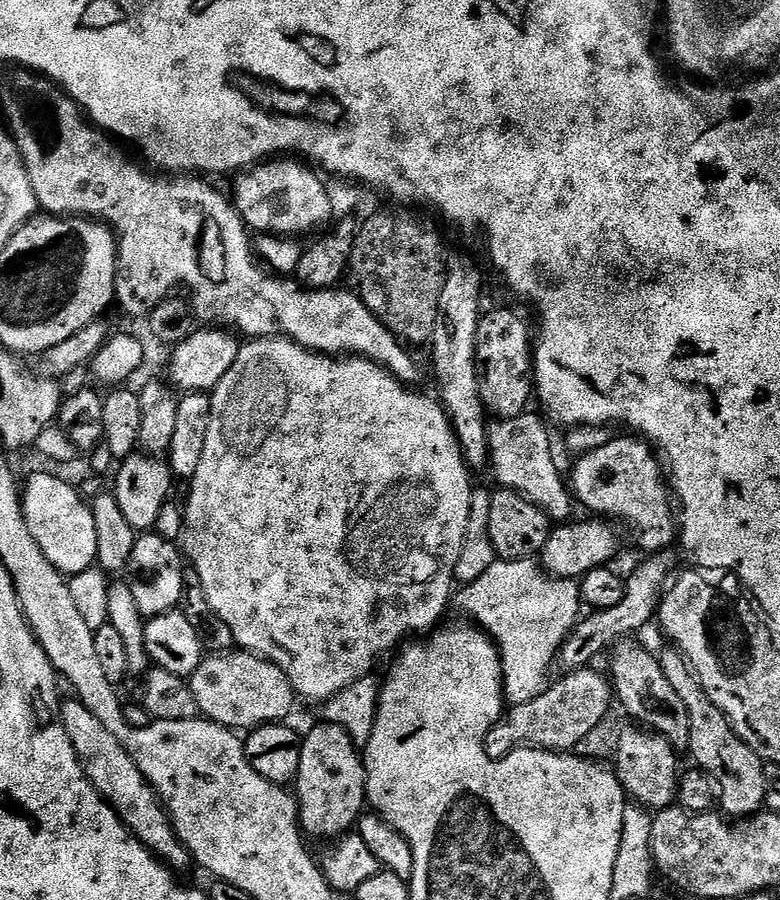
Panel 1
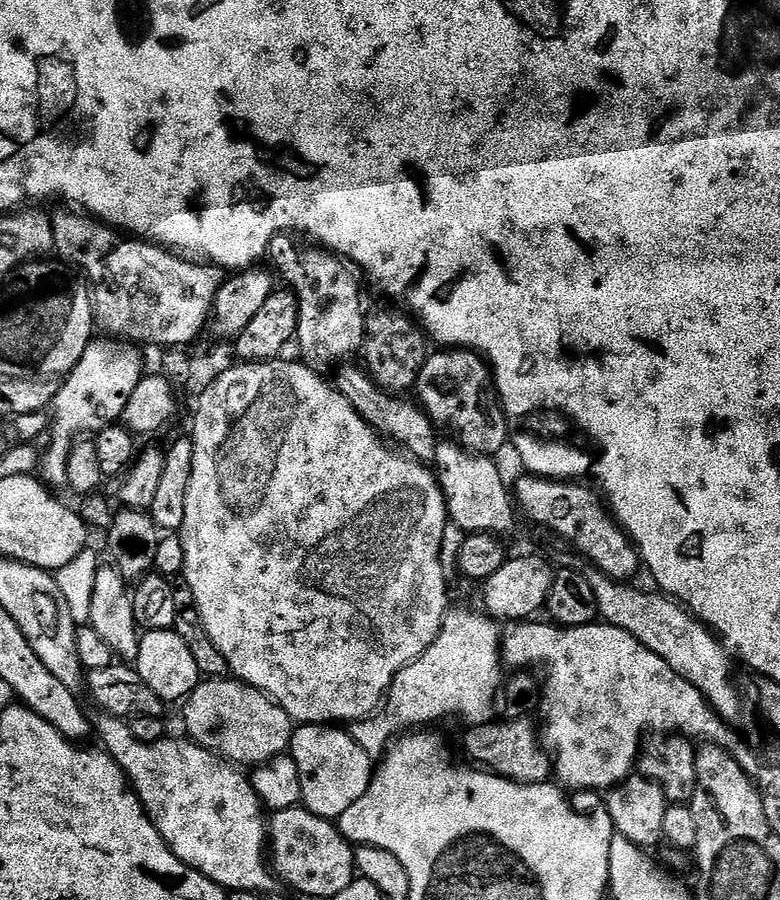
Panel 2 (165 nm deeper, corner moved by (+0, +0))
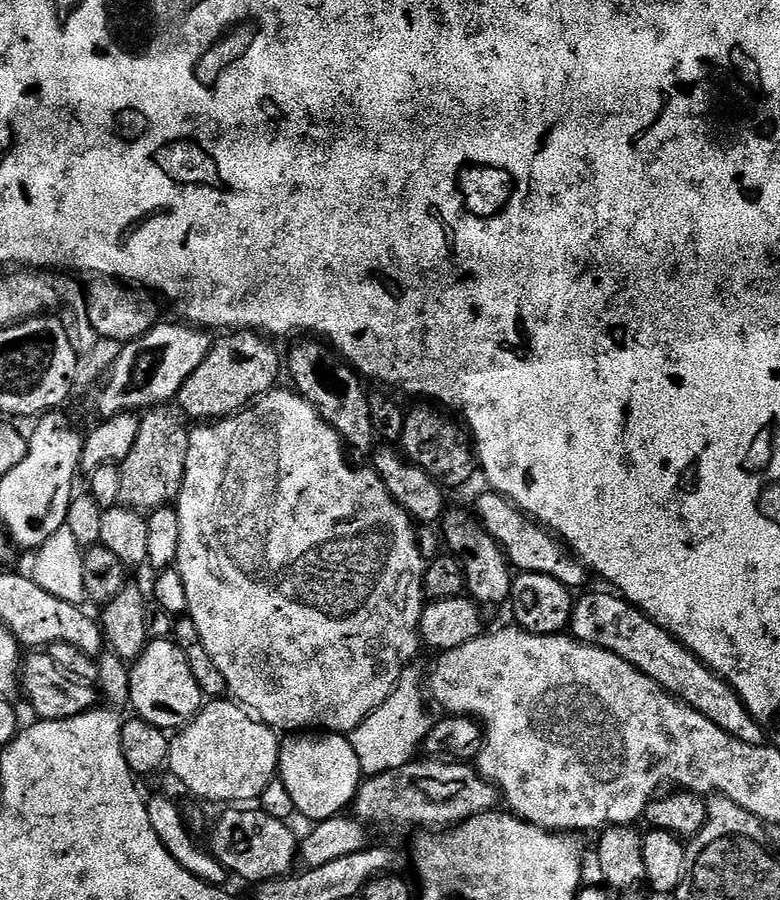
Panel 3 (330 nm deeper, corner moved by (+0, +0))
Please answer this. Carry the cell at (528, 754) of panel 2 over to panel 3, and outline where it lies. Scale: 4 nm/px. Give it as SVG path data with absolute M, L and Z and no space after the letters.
M417 758L398 770L367 777L356 791L354 816L361 824L376 828L412 828L417 824L424 828L420 830L444 830L482 812L499 809L501 804L499 790L471 763Z

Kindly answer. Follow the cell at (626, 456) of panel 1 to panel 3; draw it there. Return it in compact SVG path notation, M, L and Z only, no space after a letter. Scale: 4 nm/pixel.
M491 490L484 492L476 502L474 514L483 525L485 532L500 545L501 551L508 558L508 563L517 573L546 574L550 578L558 578L558 582L562 582L567 588L573 590L585 587L583 584L590 579L588 569L572 555L571 551L557 537L553 536L547 528L540 527L535 520L525 516L504 496Z

